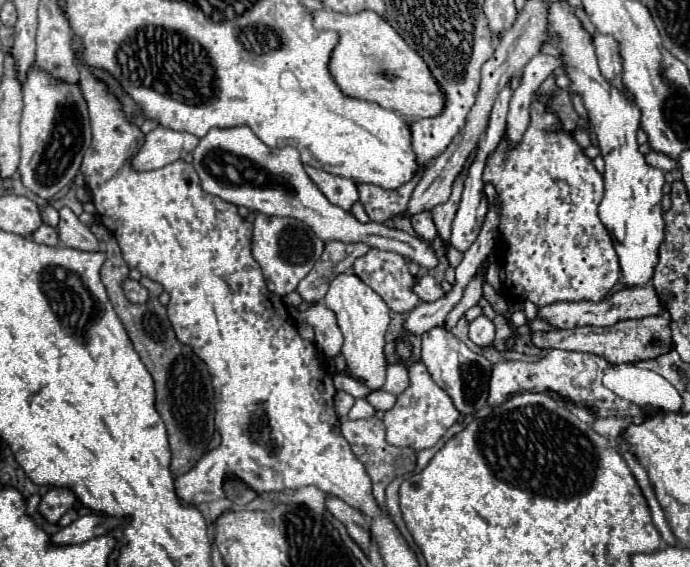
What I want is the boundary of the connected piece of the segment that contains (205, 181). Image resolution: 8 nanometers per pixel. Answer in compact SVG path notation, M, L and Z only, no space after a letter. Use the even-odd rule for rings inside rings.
M226 127L226 129L210 129L208 135L204 135L194 149L194 169L200 177L200 185L206 193L216 195L232 205L248 207L250 211L258 211L264 215L278 215L278 217L294 217L298 221L304 221L324 243L328 241L362 241L370 247L394 251L400 253L406 259L412 259L420 267L432 269L436 265L436 255L432 253L430 245L424 239L412 237L404 231L390 229L382 223L358 223L358 219L352 213L346 213L344 209L330 205L328 199L322 195L322 191L312 183L312 179L304 173L304 167L300 163L300 155L294 147L282 147L272 149L264 145L250 127ZM244 159L260 171L266 179L264 183L254 183L252 179L244 177Z

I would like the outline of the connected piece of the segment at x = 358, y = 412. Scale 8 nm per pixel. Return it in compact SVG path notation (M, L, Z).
M356 399L354 407L348 413L350 419L364 419L364 417L374 417L374 415L376 415L376 409L366 399Z

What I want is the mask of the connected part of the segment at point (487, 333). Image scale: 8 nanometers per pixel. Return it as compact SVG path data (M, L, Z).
M480 315L478 319L474 319L470 323L468 335L470 335L470 341L474 345L478 345L478 347L484 349L484 347L492 345L492 341L494 341L494 323L490 319L486 319L484 315Z

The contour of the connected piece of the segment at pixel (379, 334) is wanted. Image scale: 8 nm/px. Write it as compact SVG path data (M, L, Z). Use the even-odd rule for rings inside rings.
M342 273L336 279L330 281L326 299L324 299L326 307L334 311L340 331L344 335L344 347L342 347L342 355L346 357L348 369L350 373L364 381L366 387L370 389L380 389L384 385L386 379L386 367L388 367L388 357L384 353L384 335L390 323L390 309L384 303L384 299L372 291L368 285L364 285L356 275L352 273Z

